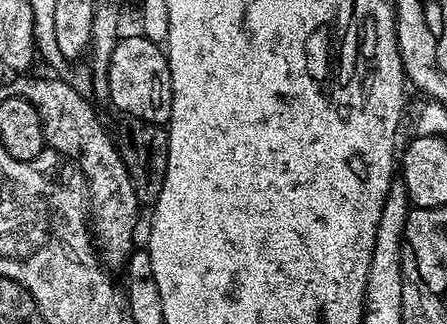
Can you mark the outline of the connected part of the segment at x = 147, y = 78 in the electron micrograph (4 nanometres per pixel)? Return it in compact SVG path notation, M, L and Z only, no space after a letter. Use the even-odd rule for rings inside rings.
M141 34L124 35L109 58L109 103L124 117L144 120L150 124L166 125L171 118L171 71L167 65L167 53L152 40Z

